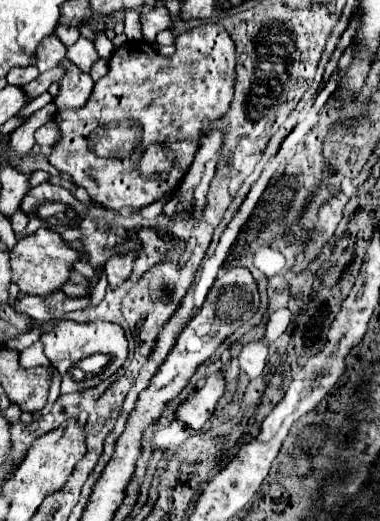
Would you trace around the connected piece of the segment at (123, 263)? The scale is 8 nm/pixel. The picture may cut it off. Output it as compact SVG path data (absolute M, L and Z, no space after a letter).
M124 254L124 256L114 256L114 258L110 258L110 260L104 264L104 272L106 272L108 284L110 284L112 288L124 284L124 282L130 278L132 262L134 262L134 256L132 256L132 254Z

